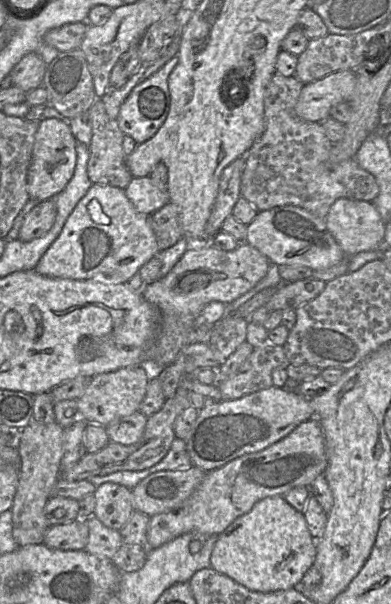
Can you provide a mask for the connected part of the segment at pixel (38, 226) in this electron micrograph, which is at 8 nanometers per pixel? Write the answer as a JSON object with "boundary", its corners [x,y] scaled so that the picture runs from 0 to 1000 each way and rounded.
{"boundary":[[[136,331],[97,336],[61,361],[46,396],[69,401],[110,391],[136,374],[143,353],[146,346]]]}

